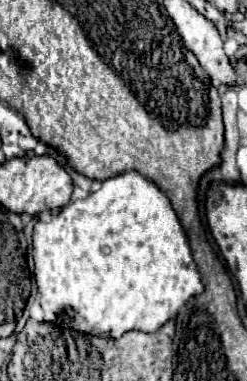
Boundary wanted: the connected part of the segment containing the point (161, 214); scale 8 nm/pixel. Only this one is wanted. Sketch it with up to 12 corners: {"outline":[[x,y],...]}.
{"outline":[[137,172],[33,229],[45,322],[155,332],[203,292]]}

